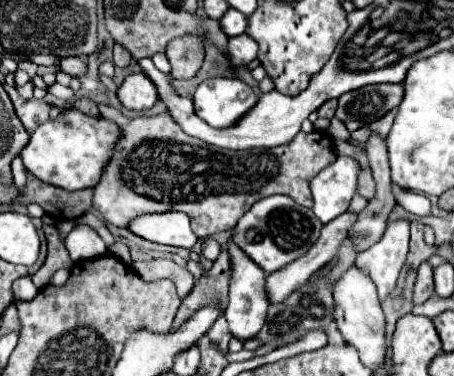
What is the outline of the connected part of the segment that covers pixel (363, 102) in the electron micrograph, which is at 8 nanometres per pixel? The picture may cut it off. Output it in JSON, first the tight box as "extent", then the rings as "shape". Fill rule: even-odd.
{"extent":[336,85,404,131],"shape":[[[368,85],[344,93],[338,99],[336,117],[344,121],[348,131],[356,131],[398,107],[404,99],[402,85]]]}

